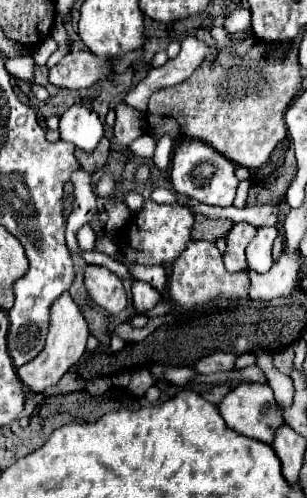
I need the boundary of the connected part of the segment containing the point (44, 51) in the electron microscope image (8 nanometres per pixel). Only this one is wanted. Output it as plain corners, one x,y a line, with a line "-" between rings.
49,38
49,40
45,40
39,48
37,48
37,52
35,52
35,62
39,64
39,66
45,66
45,62
49,60
49,56
55,52
59,48
59,44
53,40
53,38

